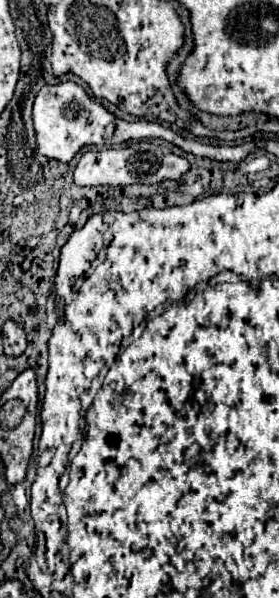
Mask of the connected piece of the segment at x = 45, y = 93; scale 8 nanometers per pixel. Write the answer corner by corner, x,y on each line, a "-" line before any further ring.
65,81
57,85
45,85
39,89
35,103
33,103
33,129
35,129
35,141
37,141
37,153
45,155
49,159
57,159
63,163
69,163
81,147
95,145
95,147
111,147
119,145
129,139
165,139
177,147
181,147
185,153
193,153
199,157
215,159
215,161
241,161
249,153
249,143
243,145
207,145
195,139
183,139
169,127
163,127
161,123
151,121
123,121
109,113
99,101
91,99
81,85
75,81

